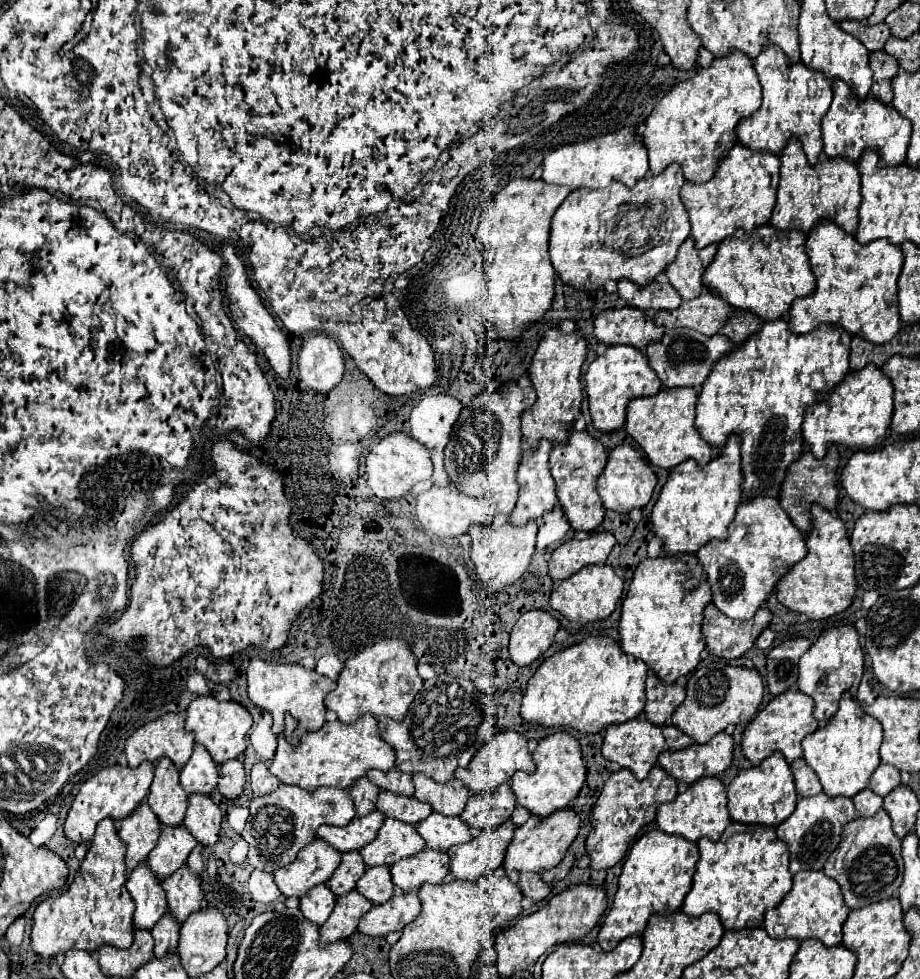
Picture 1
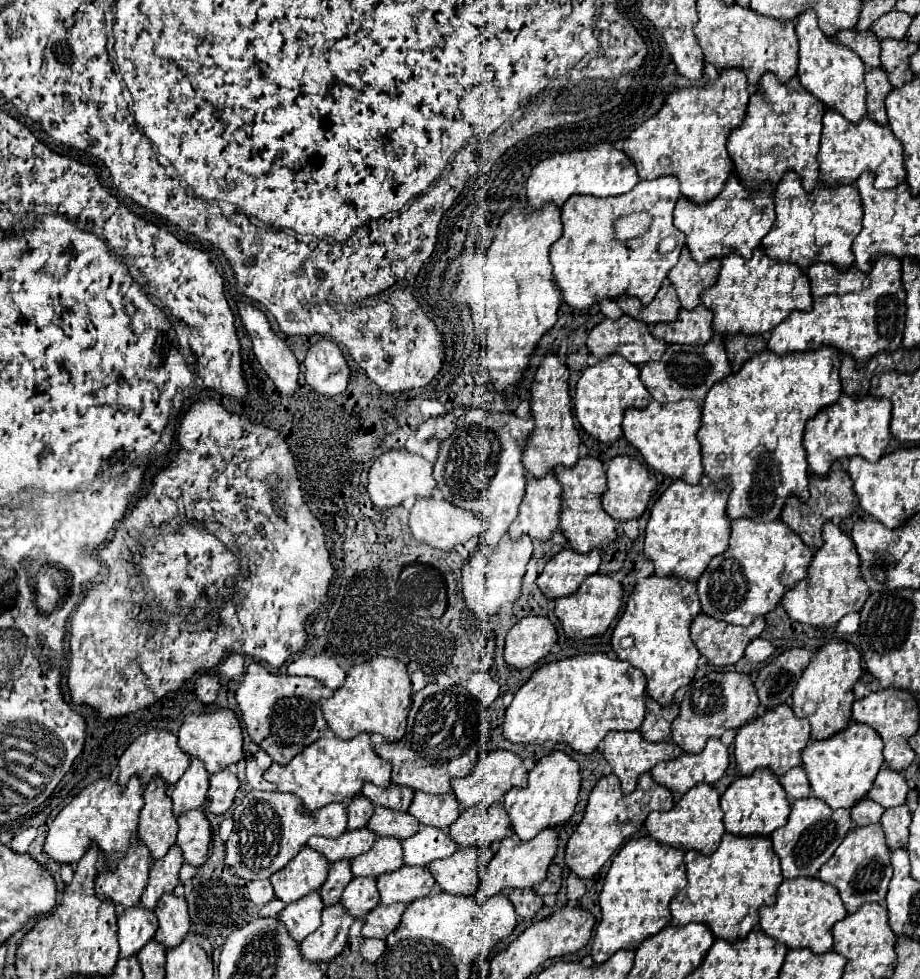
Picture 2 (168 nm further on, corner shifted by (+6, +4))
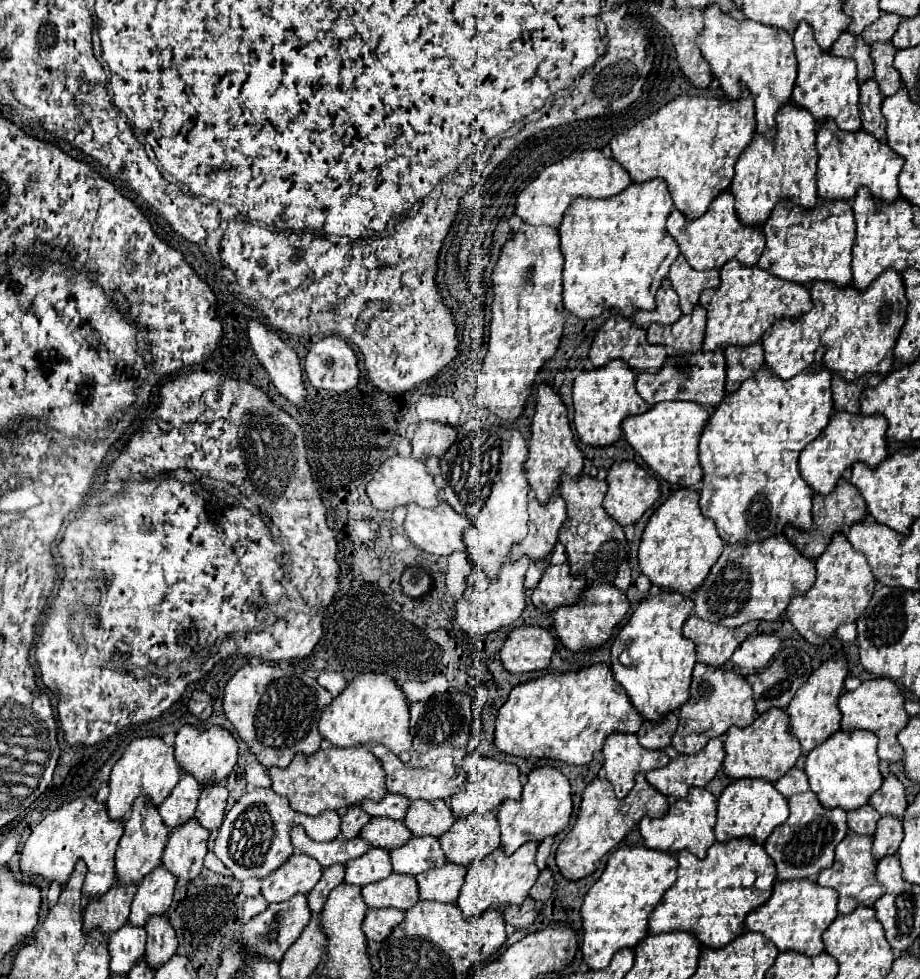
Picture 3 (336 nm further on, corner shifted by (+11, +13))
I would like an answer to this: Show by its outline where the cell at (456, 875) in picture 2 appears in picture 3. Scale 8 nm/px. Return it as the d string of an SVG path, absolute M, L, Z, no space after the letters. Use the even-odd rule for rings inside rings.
M444 864L440 868L422 872L420 876L416 876L420 898L456 902L466 874L468 874L468 868L452 868L452 864Z

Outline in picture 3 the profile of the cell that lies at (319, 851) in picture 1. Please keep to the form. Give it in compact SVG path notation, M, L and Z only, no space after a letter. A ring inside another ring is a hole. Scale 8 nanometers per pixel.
M294 852L284 868L272 872L262 882L262 894L268 902L286 902L294 894L308 894L322 876L320 864L310 856L302 856L302 852Z

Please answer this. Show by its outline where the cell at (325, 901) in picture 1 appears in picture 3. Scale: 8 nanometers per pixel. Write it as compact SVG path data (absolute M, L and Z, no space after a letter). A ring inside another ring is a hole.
M304 894L292 896L292 900L286 900L284 904L270 904L262 914L254 916L248 924L244 924L242 932L240 932L240 940L252 952L264 952L266 956L272 956L274 960L282 960L284 952L300 936L300 932L304 930L304 926L310 920L310 916L312 916L312 912L308 908L308 898Z

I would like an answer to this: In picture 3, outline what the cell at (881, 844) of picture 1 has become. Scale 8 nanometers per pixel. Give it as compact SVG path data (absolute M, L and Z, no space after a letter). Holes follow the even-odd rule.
M848 832L848 836L836 846L834 864L832 864L830 868L824 868L824 870L818 874L818 884L820 884L820 886L830 886L830 888L834 888L834 890L838 892L838 896L840 896L840 900L838 900L838 912L840 912L840 914L848 914L848 912L852 912L852 910L859 905L866 907L872 907L874 905L880 896L872 897L870 899L862 898L860 894L864 886L881 886L883 893L882 885L876 880L876 864L878 864L878 862L876 862L876 858L872 856L872 836L856 836L854 832Z

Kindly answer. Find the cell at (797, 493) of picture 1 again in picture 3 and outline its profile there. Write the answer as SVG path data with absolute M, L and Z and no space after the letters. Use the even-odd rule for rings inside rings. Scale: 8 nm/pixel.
M840 478L836 488L830 494L826 494L826 496L814 494L814 498L812 498L812 528L808 532L800 532L800 528L786 528L784 534L806 558L814 560L824 552L824 548L828 546L834 532L840 532L846 524L850 526L854 522L860 522L864 518L864 514L866 514L866 502L860 496L858 488L852 482Z

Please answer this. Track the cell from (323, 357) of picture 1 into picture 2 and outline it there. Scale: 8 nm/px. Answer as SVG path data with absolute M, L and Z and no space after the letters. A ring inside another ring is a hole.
M317 341L305 359L305 381L323 395L341 395L349 383L349 365L341 349L329 341Z

